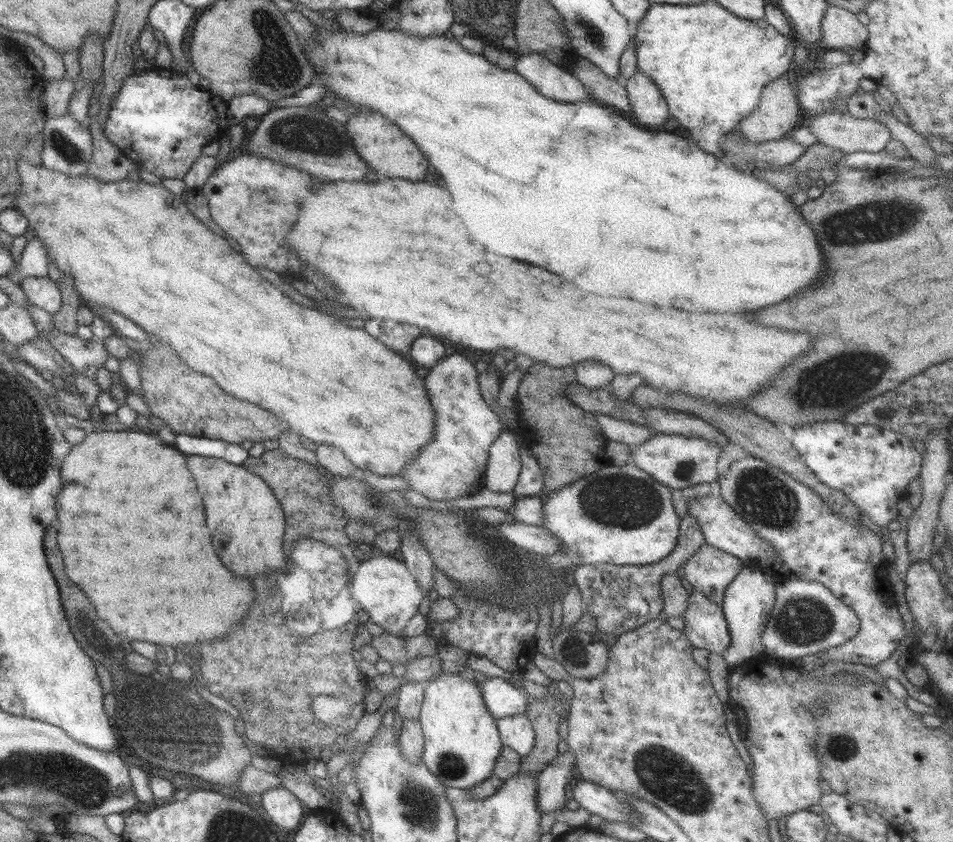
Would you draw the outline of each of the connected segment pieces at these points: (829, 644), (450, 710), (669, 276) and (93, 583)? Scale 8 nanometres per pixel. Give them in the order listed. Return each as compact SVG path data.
M786 578L775 583L774 590L775 603L761 629L761 646L768 656L787 663L794 658L838 647L858 631L859 619L853 609L817 581Z
M463 669L457 673L440 673L425 685L418 716L424 739L422 764L445 788L469 790L492 775L502 742L496 718L487 711L477 677Z
M315 25L315 42L303 46L303 51L315 71L315 79L332 91L335 98L364 107L364 110L381 113L411 138L417 145L417 150L425 154L435 172L445 178L445 188L453 194L453 210L469 230L471 238L481 242L493 254L541 266L569 280L583 292L593 292L597 296L631 298L685 312L755 312L757 308L777 304L801 290L817 286L825 276L825 260L813 229L791 199L759 178L755 172L735 169L719 156L699 149L690 139L685 140L669 132L645 130L645 127L622 118L615 109L589 98L573 103L553 102L537 92L533 85L514 70L501 69L482 55L467 52L455 39L443 39L441 36L417 38L407 36L401 30L384 30L381 25L367 34L355 34L344 29L327 31Z
M101 430L86 433L82 442L70 445L65 460L61 462L59 470L61 474L61 492L57 494L57 518L59 518L59 530L57 530L57 544L63 554L65 572L91 600L91 604L97 610L97 616L105 620L115 634L123 634L129 640L145 640L161 646L179 646L179 644L197 644L197 642L211 642L217 638L223 638L231 630L239 630L243 619L253 616L253 608L257 608L255 601L256 592L251 588L251 580L233 576L217 558L217 554L211 548L211 536L203 520L203 504L201 496L195 490L193 478L189 476L189 470L185 466L185 456L177 452L176 448L163 446L159 438L150 431L141 430L130 432L127 430Z

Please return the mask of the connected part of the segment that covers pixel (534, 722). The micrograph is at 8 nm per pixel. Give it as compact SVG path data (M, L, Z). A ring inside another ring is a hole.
M548 688L546 696L540 699L527 694L525 715L534 730L532 752L521 758L519 775L538 775L538 773L557 756L557 733L559 718L565 719L565 710L557 697L557 689Z

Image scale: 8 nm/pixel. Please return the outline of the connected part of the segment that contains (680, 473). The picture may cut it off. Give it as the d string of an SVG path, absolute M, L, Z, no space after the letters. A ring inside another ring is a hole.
M656 433L643 444L630 448L631 464L652 476L657 482L664 484L670 490L677 490L713 482L717 480L717 458L722 448L715 441L701 437L686 437Z

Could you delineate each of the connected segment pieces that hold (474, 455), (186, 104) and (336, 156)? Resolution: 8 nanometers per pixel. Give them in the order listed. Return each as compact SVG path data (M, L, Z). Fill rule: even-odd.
M451 354L443 357L423 378L429 401L435 409L433 442L427 442L425 450L409 460L409 466L405 464L400 476L409 483L409 489L429 500L447 502L466 495L478 479L479 469L486 468L489 447L501 432L496 414L482 400L477 375L472 362L459 354Z
M153 67L139 72L134 71L131 76L123 78L121 88L119 88L117 96L115 96L113 102L111 102L111 110L109 110L109 113L107 114L107 122L105 122L105 126L103 126L102 135L111 144L119 148L129 160L132 160L136 165L141 166L141 168L145 168L147 172L153 173L155 176L161 177L162 179L177 178L177 180L182 180L187 170L191 168L191 164L201 155L201 148L203 148L204 145L209 144L209 142L219 140L220 137L228 132L228 124L225 117L227 117L227 103L223 99L211 94L208 90L196 87L187 79L185 74L181 75L163 67Z
M309 106L278 107L269 110L267 114L257 118L255 130L247 131L244 134L244 139L238 149L236 153L269 157L273 161L309 172L311 176L315 176L319 180L361 180L367 172L371 172L371 168L367 166L366 161L363 161L355 153L353 143L351 143L351 139L345 133L344 123L329 119L325 112L314 110Z

